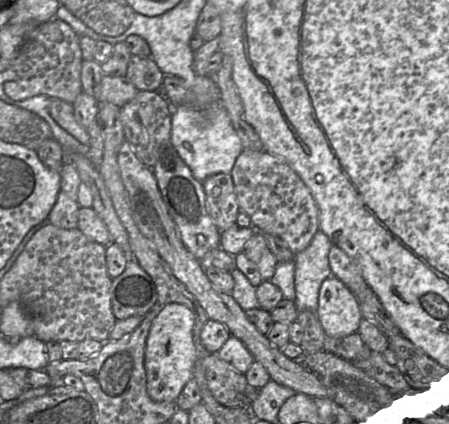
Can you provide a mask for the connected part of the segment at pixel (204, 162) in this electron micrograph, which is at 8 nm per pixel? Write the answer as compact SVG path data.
M221 99L206 108L176 106L171 117L171 144L197 181L203 183L213 174L231 173L244 148Z

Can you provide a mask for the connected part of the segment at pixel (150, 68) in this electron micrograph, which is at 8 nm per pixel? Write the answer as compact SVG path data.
M130 57L126 77L139 91L161 91L164 76L151 57Z

